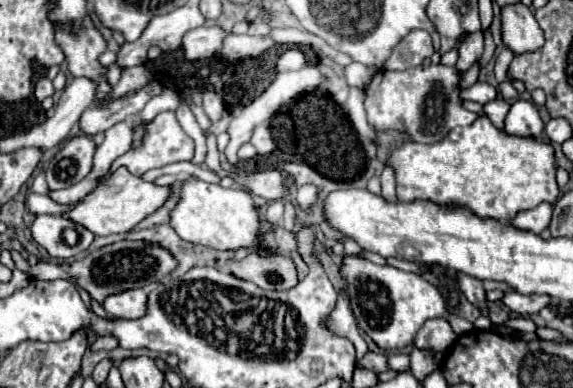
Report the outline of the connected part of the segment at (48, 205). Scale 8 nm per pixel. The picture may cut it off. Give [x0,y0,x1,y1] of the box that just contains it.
[26,193,69,215]

